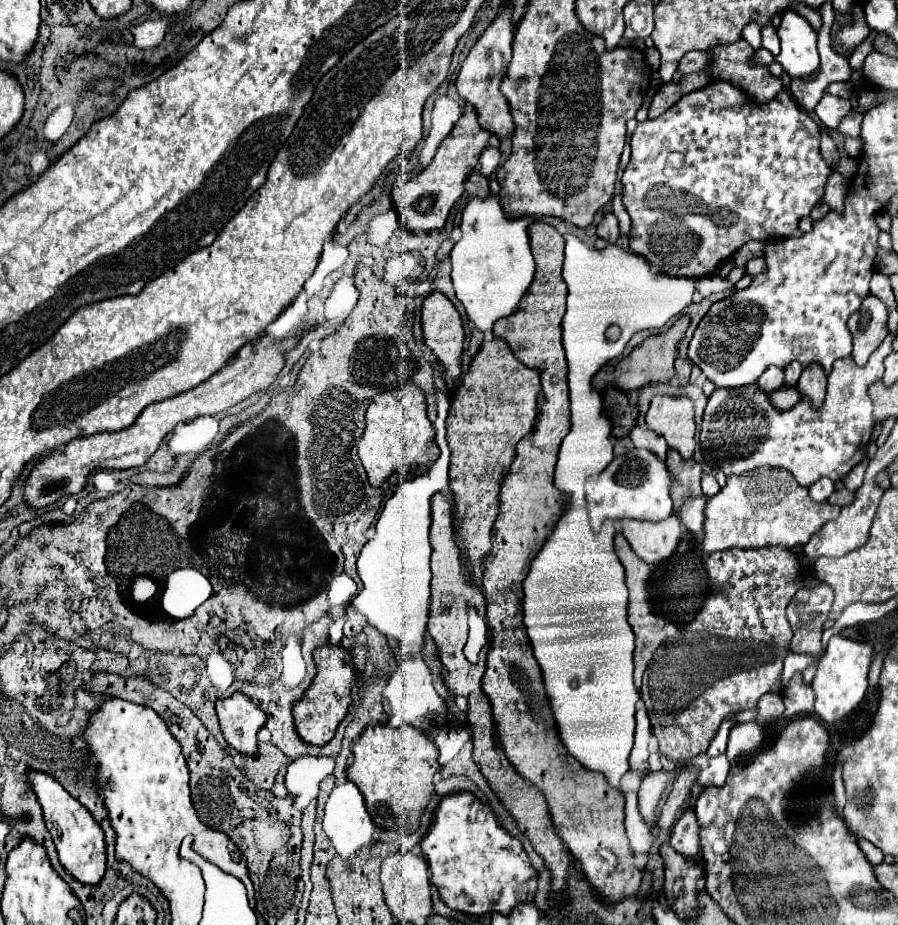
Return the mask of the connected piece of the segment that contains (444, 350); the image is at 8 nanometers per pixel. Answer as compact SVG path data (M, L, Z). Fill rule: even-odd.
M435 291L423 301L421 319L425 345L433 349L435 357L443 365L445 377L457 381L461 375L461 353L465 339L459 311L443 293Z

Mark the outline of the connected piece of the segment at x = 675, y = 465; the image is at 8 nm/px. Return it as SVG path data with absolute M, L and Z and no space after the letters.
M669 449L667 453L667 469L671 475L671 489L673 489L673 501L675 509L673 515L679 513L681 505L687 499L701 497L702 466L695 459L683 459L679 451Z

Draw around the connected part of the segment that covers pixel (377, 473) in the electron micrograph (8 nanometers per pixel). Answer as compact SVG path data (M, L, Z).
M409 383L399 389L391 389L387 393L377 395L367 407L367 427L359 441L359 459L369 475L371 487L379 487L393 471L403 465L413 463L431 463L437 459L439 451L433 443L435 431L431 421L427 419L427 403L425 393Z

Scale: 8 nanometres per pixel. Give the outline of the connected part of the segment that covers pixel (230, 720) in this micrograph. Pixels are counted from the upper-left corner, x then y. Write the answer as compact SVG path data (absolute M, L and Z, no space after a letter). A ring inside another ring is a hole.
M243 693L217 701L217 717L227 743L245 755L257 751L257 733L265 725L265 713Z

